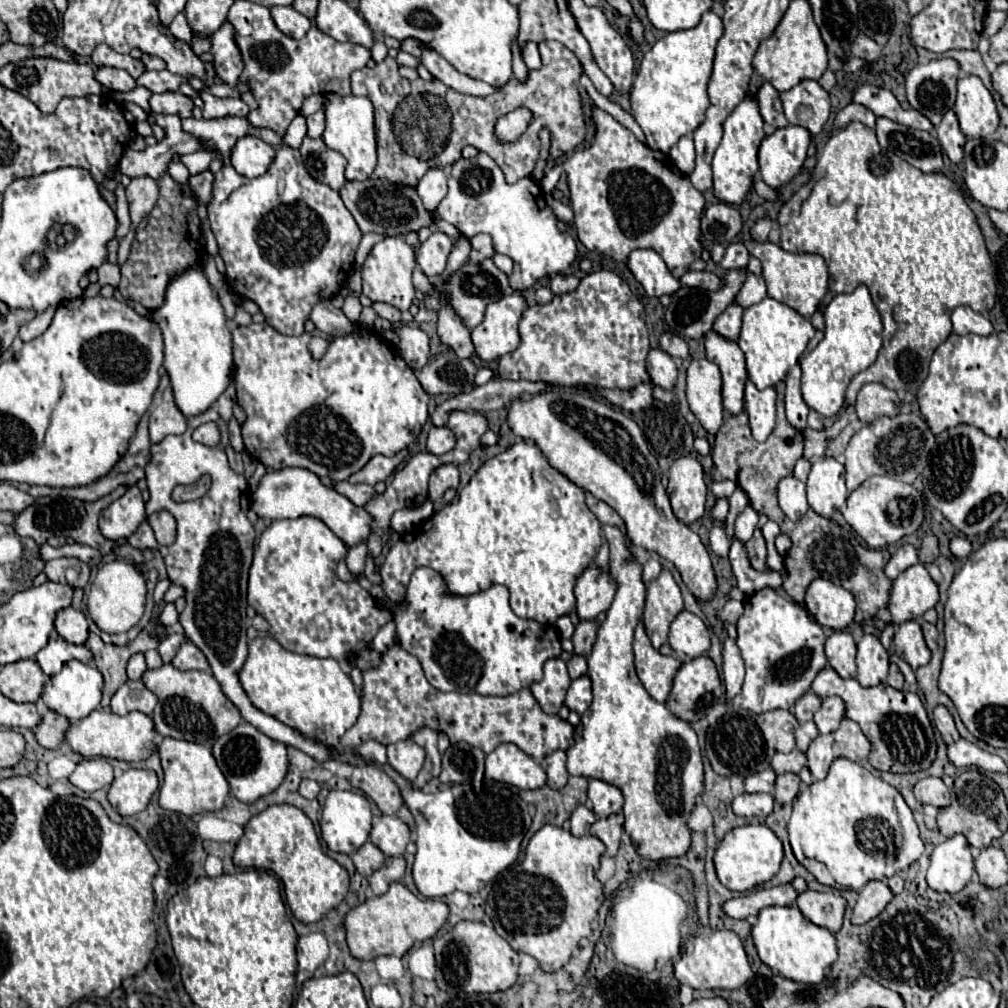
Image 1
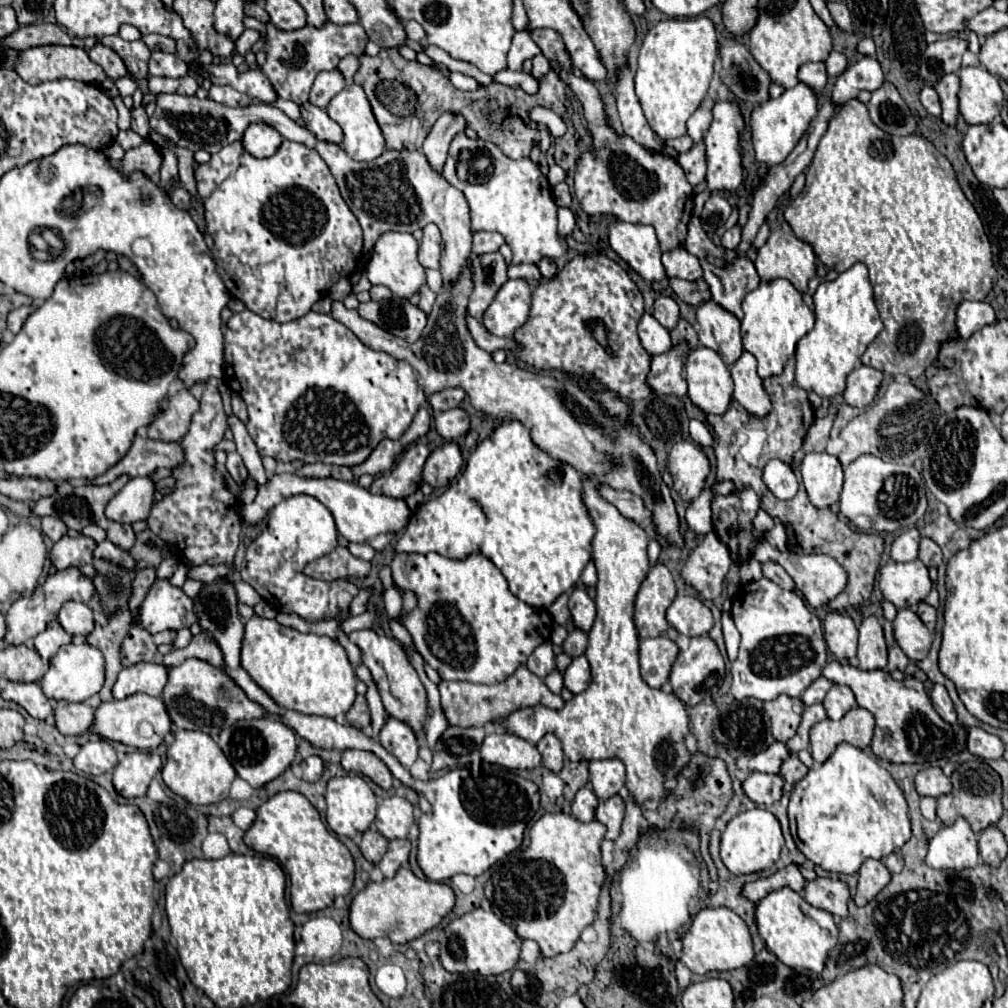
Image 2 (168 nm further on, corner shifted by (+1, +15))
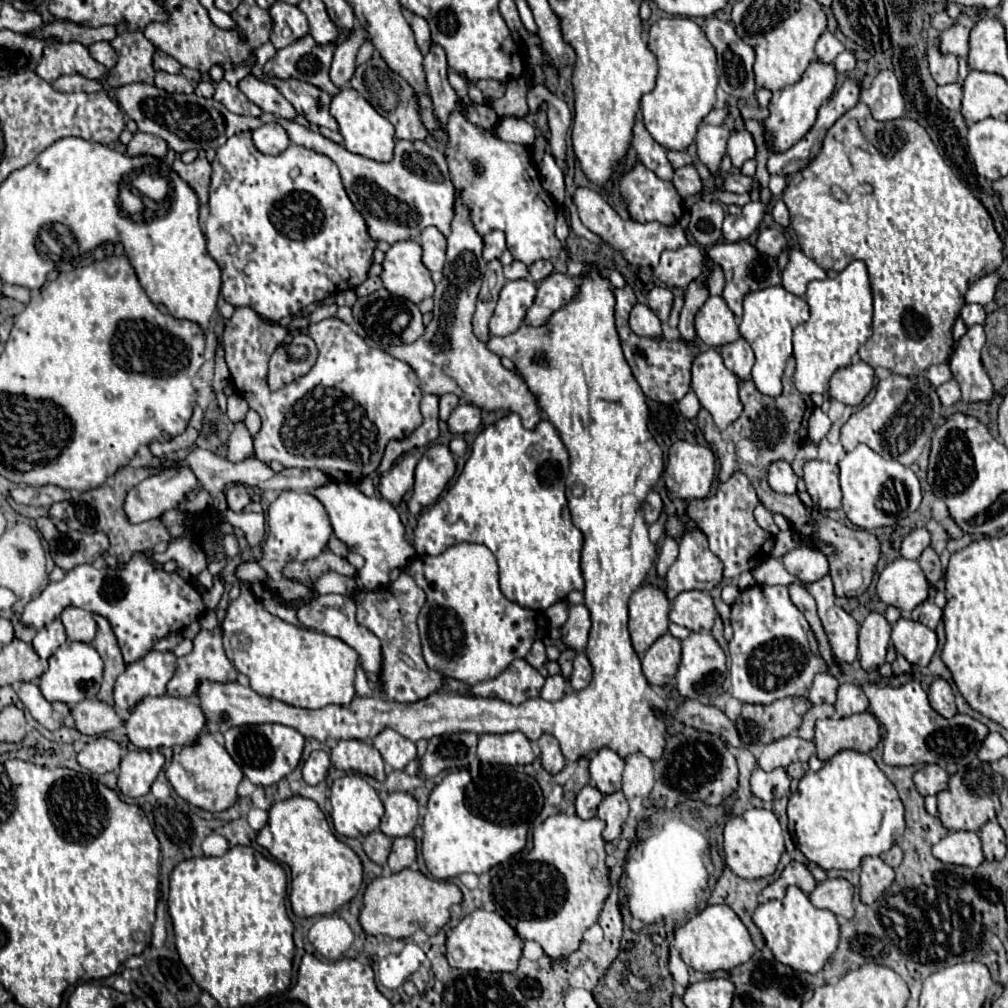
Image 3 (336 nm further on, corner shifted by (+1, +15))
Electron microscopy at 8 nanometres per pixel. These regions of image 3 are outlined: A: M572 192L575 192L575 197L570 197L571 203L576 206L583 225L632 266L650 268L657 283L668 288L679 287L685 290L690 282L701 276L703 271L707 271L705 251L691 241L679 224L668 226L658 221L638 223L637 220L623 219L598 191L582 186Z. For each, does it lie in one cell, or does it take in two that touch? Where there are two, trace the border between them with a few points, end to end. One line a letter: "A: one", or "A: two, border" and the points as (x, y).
A: two, border (690, 241), (678, 248), (666, 249), (660, 255), (657, 264), (651, 269)

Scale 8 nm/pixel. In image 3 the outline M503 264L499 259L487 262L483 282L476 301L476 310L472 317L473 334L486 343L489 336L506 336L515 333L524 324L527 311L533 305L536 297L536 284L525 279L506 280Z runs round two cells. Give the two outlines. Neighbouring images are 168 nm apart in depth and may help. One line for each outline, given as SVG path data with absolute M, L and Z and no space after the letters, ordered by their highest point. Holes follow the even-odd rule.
M499 259L487 262L483 282L476 301L476 310L472 317L473 334L486 343L489 339L489 321L494 313L499 298L499 292L506 283L503 264Z
M528 278L506 280L489 321L490 336L510 335L524 324L527 311L536 297L536 286Z

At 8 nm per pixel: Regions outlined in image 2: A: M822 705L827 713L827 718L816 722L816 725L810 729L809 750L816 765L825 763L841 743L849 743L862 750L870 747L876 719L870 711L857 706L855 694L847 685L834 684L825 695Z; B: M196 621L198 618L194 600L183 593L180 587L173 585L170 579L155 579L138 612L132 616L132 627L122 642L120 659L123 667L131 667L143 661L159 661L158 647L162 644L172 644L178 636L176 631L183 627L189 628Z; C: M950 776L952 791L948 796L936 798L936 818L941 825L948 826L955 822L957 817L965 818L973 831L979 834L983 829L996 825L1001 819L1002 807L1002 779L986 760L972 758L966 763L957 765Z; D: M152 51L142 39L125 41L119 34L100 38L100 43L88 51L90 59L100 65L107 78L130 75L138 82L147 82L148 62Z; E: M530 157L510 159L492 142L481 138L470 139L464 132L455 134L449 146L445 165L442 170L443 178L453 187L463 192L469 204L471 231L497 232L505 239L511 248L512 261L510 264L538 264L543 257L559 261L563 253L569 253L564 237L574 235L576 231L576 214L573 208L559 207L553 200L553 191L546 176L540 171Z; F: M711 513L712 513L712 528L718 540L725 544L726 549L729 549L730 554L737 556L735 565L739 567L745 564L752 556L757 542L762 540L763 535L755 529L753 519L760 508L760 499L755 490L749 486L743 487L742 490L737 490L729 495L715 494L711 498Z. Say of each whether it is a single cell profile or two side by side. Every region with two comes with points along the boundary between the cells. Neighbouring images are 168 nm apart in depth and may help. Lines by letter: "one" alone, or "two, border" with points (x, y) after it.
A: two, border (857, 707), (850, 708), (837, 720), (827, 718)
B: two, border (132, 626), (138, 625), (152, 634), (165, 629), (173, 629), (175, 631)
C: one
D: two, border (100, 43), (108, 46), (121, 59), (128, 74)
E: two, border (557, 207), (556, 231), (563, 237)
F: one

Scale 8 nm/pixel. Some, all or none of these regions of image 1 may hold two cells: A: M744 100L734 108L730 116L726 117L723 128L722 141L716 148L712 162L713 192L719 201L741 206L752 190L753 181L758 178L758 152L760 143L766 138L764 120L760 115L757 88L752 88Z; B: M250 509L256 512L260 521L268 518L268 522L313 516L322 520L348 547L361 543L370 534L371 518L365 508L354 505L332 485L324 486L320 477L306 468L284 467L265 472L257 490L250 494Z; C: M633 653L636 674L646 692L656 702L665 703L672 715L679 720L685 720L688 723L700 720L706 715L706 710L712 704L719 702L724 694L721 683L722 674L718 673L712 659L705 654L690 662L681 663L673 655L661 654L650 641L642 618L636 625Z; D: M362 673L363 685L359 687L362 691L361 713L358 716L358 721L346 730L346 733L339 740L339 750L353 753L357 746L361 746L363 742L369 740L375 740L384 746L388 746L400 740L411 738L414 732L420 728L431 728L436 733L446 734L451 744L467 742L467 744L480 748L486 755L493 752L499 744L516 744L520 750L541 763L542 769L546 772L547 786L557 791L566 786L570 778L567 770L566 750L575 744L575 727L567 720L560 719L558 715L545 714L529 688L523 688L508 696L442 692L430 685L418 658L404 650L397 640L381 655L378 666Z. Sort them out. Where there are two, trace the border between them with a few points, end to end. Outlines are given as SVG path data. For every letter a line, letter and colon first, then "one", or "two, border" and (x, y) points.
A: one
B: one
C: two, border (681, 663), (674, 675), (672, 686), (665, 702)
D: two, border (565, 751), (561, 748), (556, 749), (539, 761)

